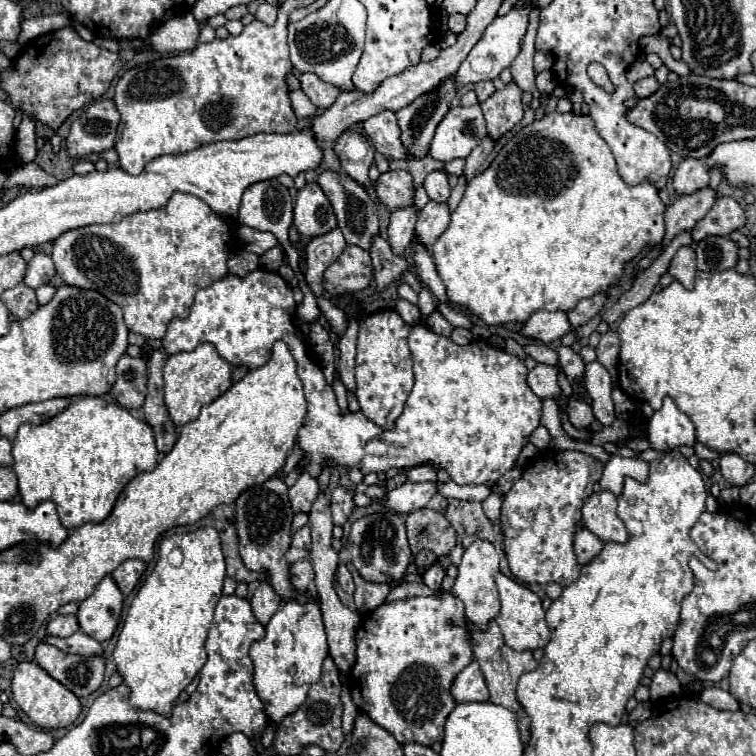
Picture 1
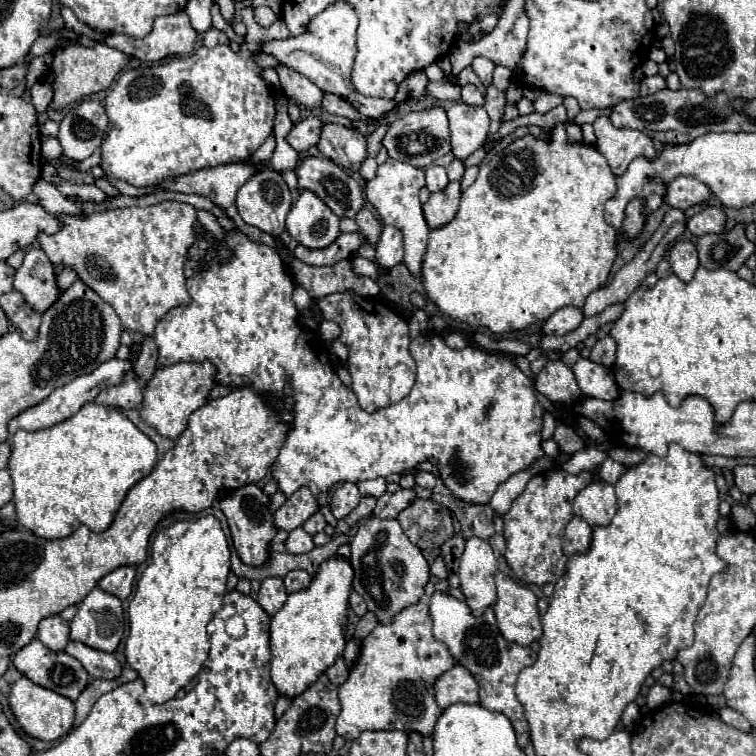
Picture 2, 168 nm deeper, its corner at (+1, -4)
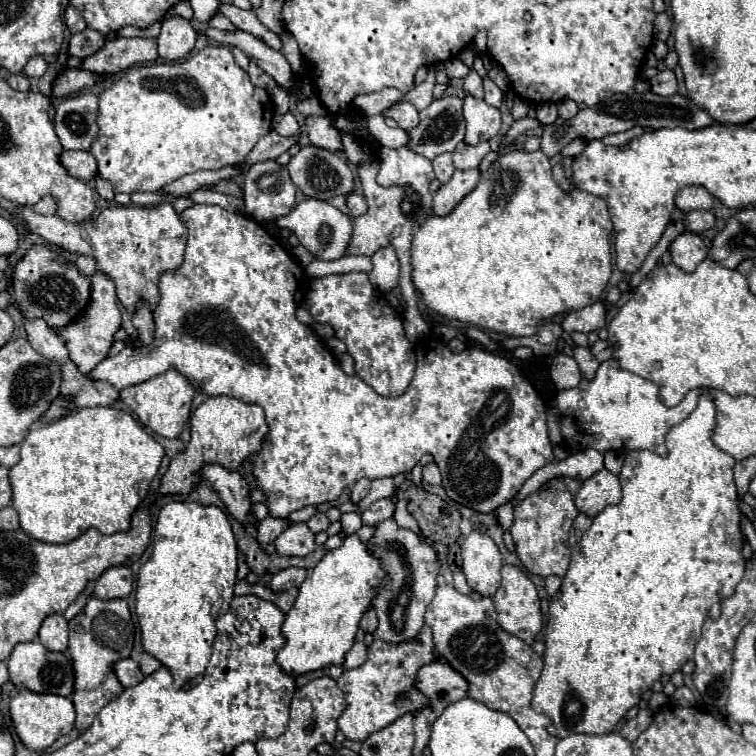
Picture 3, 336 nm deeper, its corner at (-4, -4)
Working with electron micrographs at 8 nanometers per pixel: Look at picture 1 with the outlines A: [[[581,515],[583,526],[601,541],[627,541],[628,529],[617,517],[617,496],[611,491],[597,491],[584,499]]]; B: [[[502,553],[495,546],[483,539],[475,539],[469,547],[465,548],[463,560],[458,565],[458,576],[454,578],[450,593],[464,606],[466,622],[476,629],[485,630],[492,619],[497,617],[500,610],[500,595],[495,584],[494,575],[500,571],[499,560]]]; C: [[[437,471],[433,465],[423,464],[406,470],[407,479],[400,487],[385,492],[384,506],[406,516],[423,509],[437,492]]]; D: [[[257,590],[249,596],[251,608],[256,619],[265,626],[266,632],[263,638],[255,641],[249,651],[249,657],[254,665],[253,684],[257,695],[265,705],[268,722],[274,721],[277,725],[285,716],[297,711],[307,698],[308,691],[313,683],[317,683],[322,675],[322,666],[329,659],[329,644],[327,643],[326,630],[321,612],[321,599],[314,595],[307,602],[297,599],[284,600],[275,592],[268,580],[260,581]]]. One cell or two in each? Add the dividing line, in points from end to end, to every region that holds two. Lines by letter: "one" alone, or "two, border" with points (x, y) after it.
A: one
B: one
C: two, border (408, 481), (422, 481), (435, 482)
D: two, border (284, 600), (274, 613), (265, 626)

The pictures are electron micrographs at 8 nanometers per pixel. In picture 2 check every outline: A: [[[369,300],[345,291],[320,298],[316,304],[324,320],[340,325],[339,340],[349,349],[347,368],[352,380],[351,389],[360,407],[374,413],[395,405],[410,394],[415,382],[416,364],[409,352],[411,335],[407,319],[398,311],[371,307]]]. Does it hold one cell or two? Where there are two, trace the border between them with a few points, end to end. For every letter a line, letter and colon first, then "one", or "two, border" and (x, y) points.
A: one

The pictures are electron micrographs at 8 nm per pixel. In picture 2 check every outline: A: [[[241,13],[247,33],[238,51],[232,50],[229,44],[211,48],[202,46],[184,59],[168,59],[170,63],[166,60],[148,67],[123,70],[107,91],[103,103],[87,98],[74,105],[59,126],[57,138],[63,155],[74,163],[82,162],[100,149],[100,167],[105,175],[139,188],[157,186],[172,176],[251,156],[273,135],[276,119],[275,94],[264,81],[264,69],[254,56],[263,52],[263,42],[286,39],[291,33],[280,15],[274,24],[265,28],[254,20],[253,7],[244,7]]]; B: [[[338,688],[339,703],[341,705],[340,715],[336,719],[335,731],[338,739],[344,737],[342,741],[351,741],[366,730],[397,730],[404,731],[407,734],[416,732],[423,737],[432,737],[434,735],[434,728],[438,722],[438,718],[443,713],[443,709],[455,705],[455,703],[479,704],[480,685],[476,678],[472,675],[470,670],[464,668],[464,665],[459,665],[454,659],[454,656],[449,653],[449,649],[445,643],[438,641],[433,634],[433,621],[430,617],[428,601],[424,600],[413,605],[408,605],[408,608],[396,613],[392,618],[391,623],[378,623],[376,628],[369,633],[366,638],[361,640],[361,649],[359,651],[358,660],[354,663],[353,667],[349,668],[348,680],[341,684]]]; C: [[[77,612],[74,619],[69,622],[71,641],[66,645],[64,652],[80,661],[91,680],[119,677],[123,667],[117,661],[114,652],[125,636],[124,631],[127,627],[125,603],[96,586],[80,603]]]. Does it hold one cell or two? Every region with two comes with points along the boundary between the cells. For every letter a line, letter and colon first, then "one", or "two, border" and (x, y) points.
A: two, border (102, 103), (107, 114), (108, 129), (104, 133), (100, 148)
B: two, border (457, 664), (454, 664), (440, 674), (432, 685), (435, 702), (442, 710)
C: two, border (71, 640), (79, 640), (93, 648), (105, 650), (113, 654)

